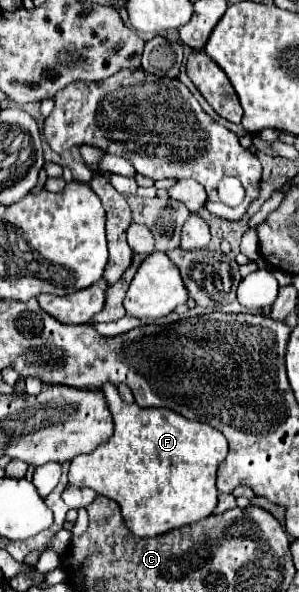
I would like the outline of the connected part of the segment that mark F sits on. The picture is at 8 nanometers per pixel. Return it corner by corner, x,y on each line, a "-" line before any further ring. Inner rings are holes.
110,381
104,383
98,391
106,397
106,405
112,413
114,435
108,441
100,443
94,451
76,455
70,461
68,485
90,487
98,495
116,501
122,509
126,527
134,537
156,537
166,531
210,517
218,503
216,469
228,453
226,437
218,429
204,425
200,421
190,421
170,409
150,409
138,407
136,403
124,403
118,395
116,385

